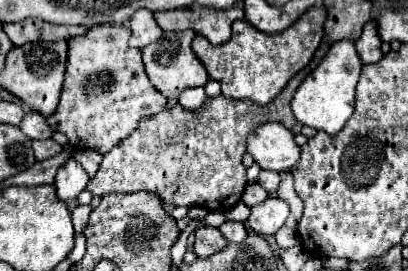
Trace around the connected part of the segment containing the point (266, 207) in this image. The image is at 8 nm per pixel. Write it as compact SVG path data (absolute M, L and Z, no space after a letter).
M269 197L267 201L251 207L247 223L259 235L275 235L275 231L285 223L287 215L289 215L289 205L281 199Z

